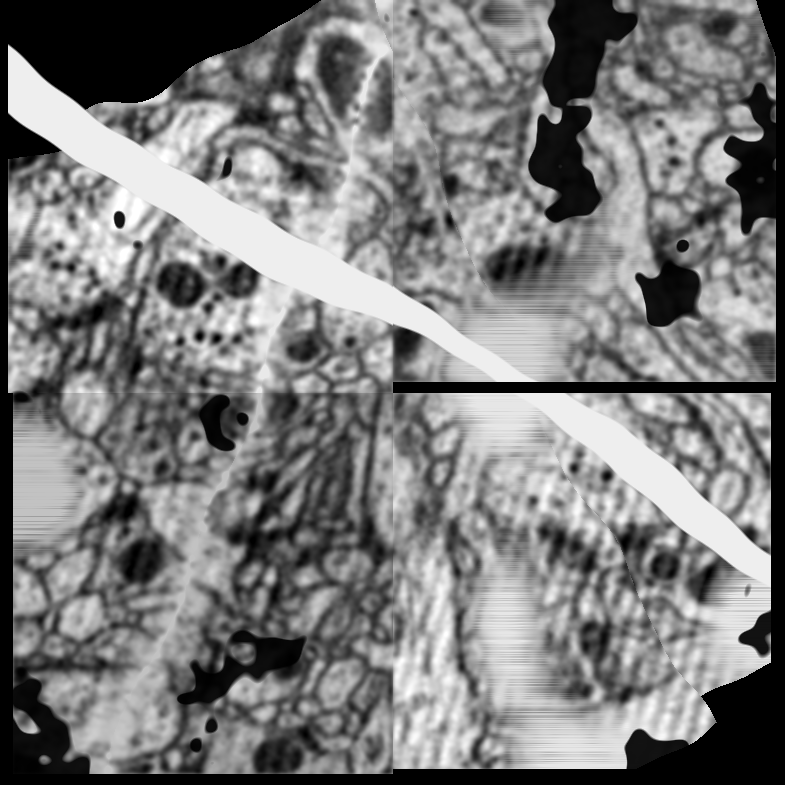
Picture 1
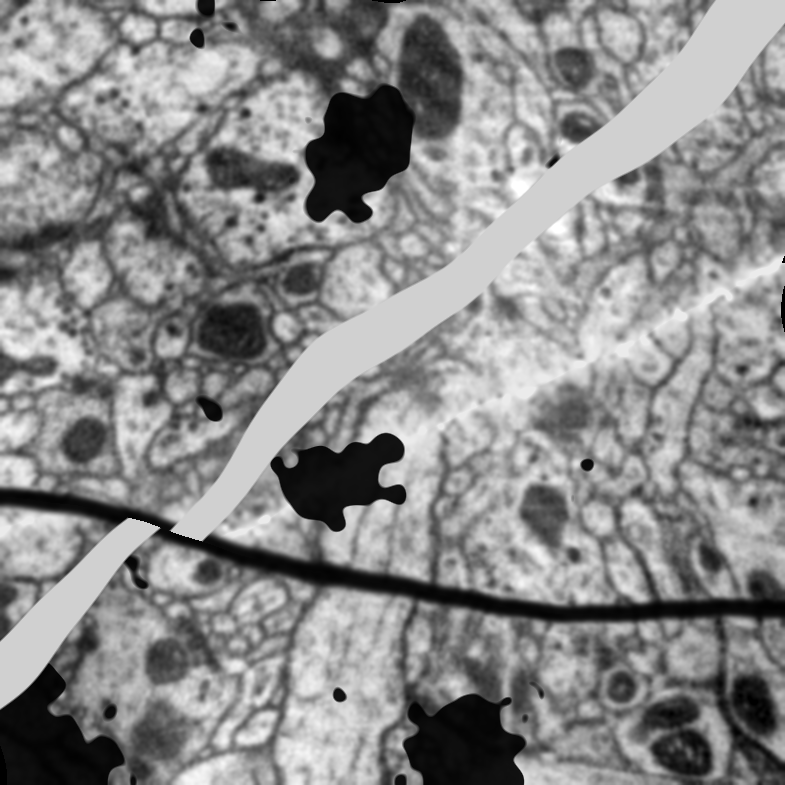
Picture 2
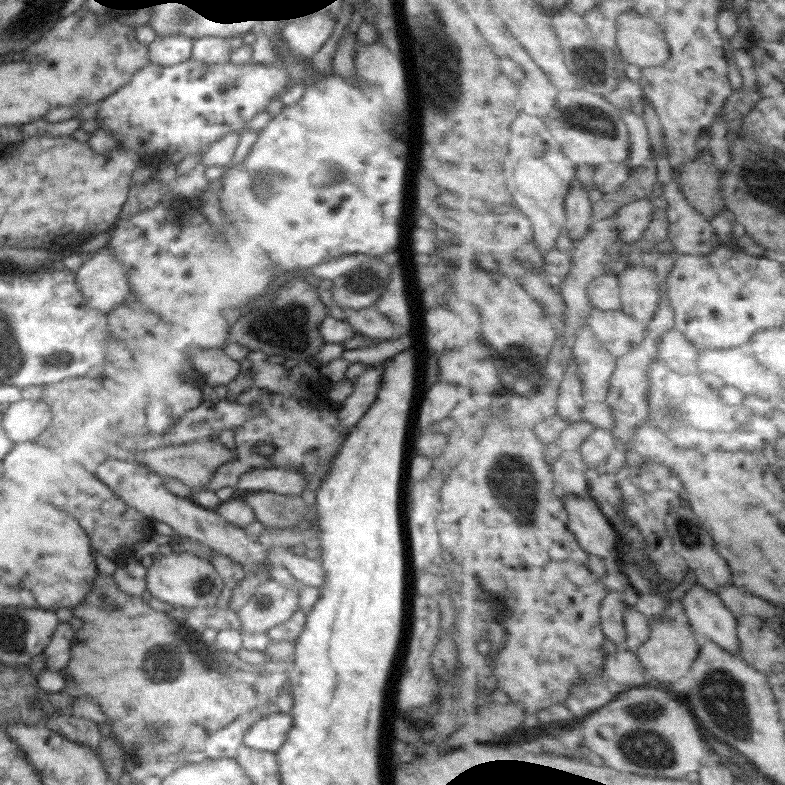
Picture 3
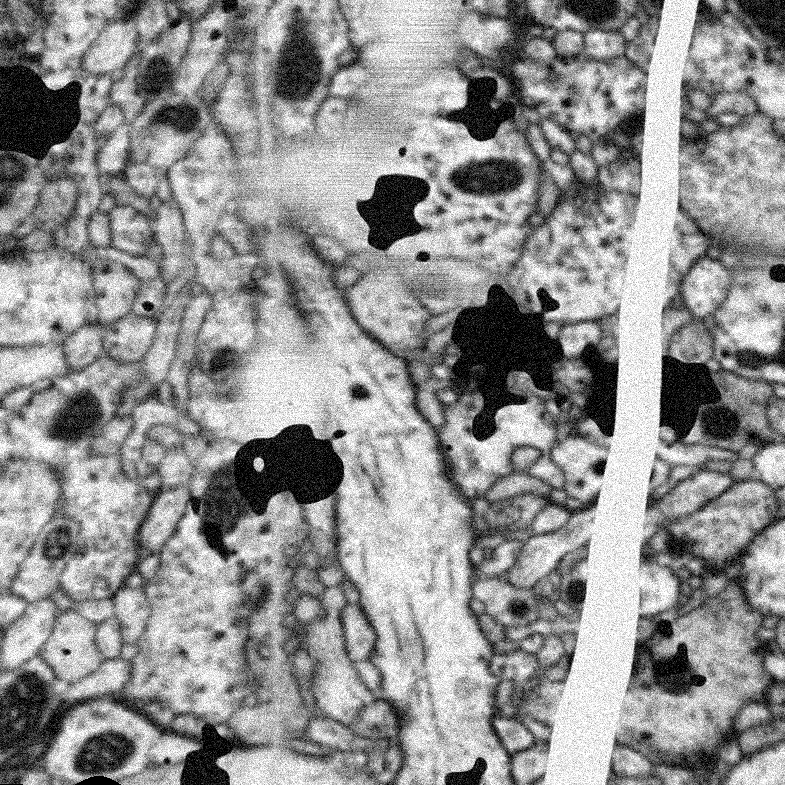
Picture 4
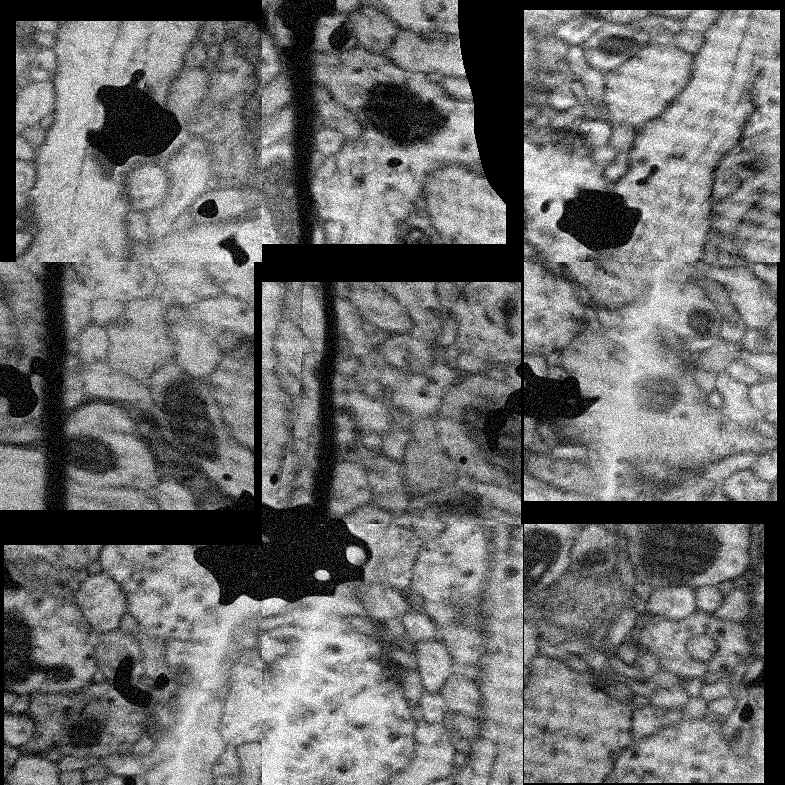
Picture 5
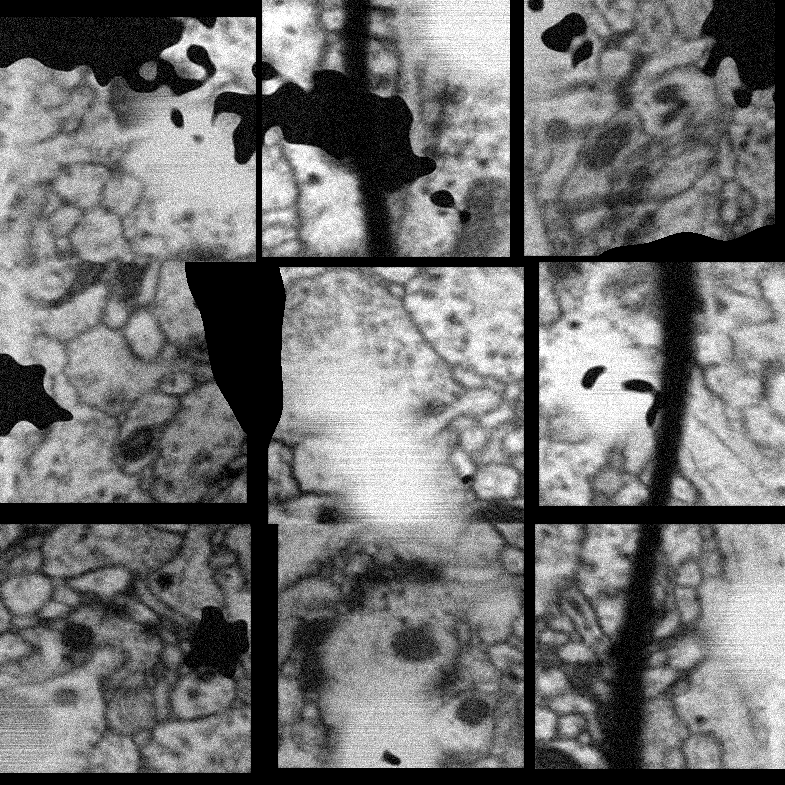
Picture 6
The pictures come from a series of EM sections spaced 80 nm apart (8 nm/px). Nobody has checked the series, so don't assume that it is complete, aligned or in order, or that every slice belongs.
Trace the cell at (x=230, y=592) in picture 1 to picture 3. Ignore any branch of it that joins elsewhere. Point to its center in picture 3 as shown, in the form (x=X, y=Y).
(x=169, y=395)

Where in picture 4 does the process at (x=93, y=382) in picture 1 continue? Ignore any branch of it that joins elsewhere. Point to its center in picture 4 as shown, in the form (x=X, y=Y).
(x=706, y=286)

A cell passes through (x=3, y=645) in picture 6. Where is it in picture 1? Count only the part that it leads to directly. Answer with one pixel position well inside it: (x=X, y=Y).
(x=70, y=572)

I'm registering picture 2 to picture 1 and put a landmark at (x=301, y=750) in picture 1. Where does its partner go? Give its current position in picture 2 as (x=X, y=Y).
(x=192, y=662)

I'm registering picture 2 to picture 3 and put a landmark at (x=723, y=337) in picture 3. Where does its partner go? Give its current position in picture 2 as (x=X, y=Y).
(x=755, y=370)

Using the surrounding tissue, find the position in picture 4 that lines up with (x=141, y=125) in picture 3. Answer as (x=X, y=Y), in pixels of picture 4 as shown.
(x=631, y=115)

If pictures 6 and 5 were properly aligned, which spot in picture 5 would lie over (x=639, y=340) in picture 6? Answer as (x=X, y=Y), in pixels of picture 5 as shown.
(x=591, y=182)

